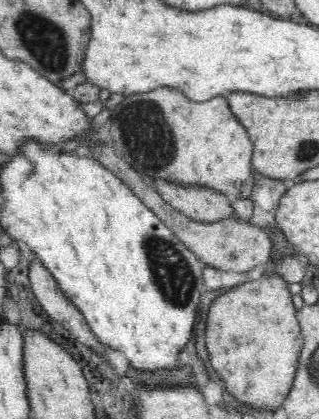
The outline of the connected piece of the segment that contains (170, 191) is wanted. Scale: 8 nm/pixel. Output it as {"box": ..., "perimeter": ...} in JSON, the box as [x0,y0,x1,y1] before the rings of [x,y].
{"box":[153,179,237,223],"perimeter":[[[154,179],[153,187],[164,201],[194,221],[214,223],[237,217],[231,198],[201,188],[200,185],[185,188],[183,185],[172,185],[169,181]]]}

